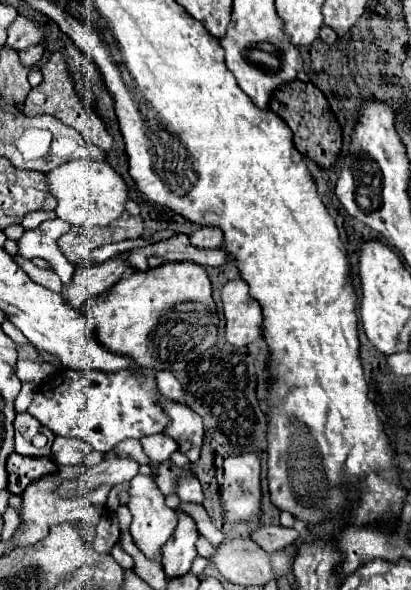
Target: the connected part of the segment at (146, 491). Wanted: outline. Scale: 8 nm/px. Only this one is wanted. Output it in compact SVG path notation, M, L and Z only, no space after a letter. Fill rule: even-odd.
M138 474L136 478L132 478L128 494L130 494L128 508L132 512L130 534L134 538L134 544L140 548L140 552L146 558L150 558L154 562L160 562L160 558L162 558L162 546L174 534L174 528L176 528L176 510L172 510L172 508L168 508L164 504L164 494L156 488L156 484L152 482L150 476Z

